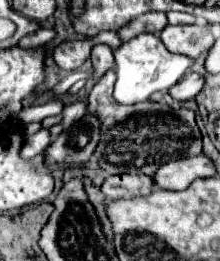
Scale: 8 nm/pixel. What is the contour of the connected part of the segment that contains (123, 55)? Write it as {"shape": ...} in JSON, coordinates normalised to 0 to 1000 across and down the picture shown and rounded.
{"shape":[[[691,126],[627,134],[573,165],[555,165],[536,188],[518,188],[518,272],[527,272],[527,318],[518,318],[518,379],[536,395],[627,395],[673,387],[691,356],[736,349],[755,356],[791,318],[809,318],[864,264],[873,226],[836,211],[773,203],[745,172],[727,172],[727,149]]]}

